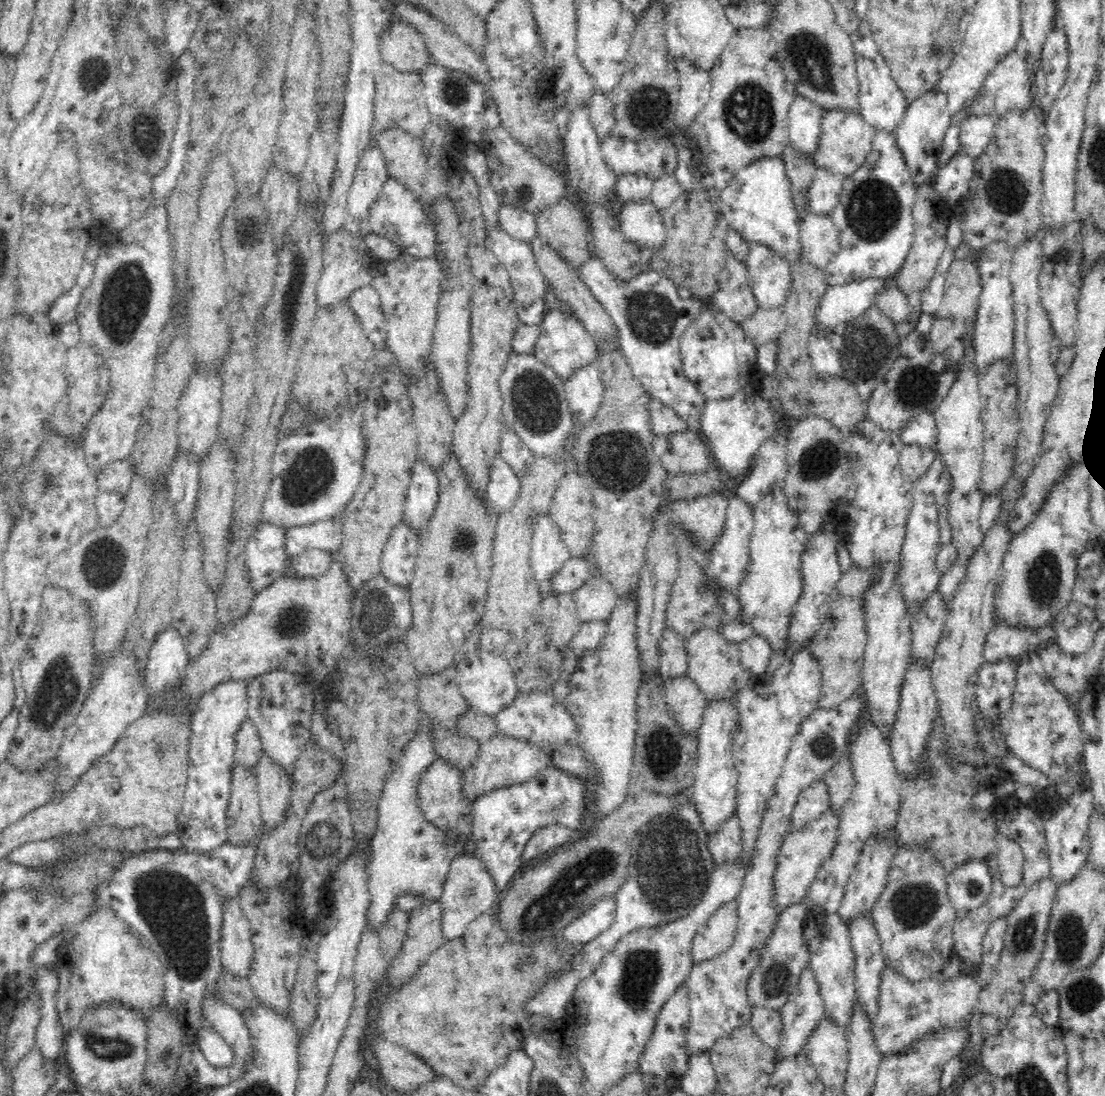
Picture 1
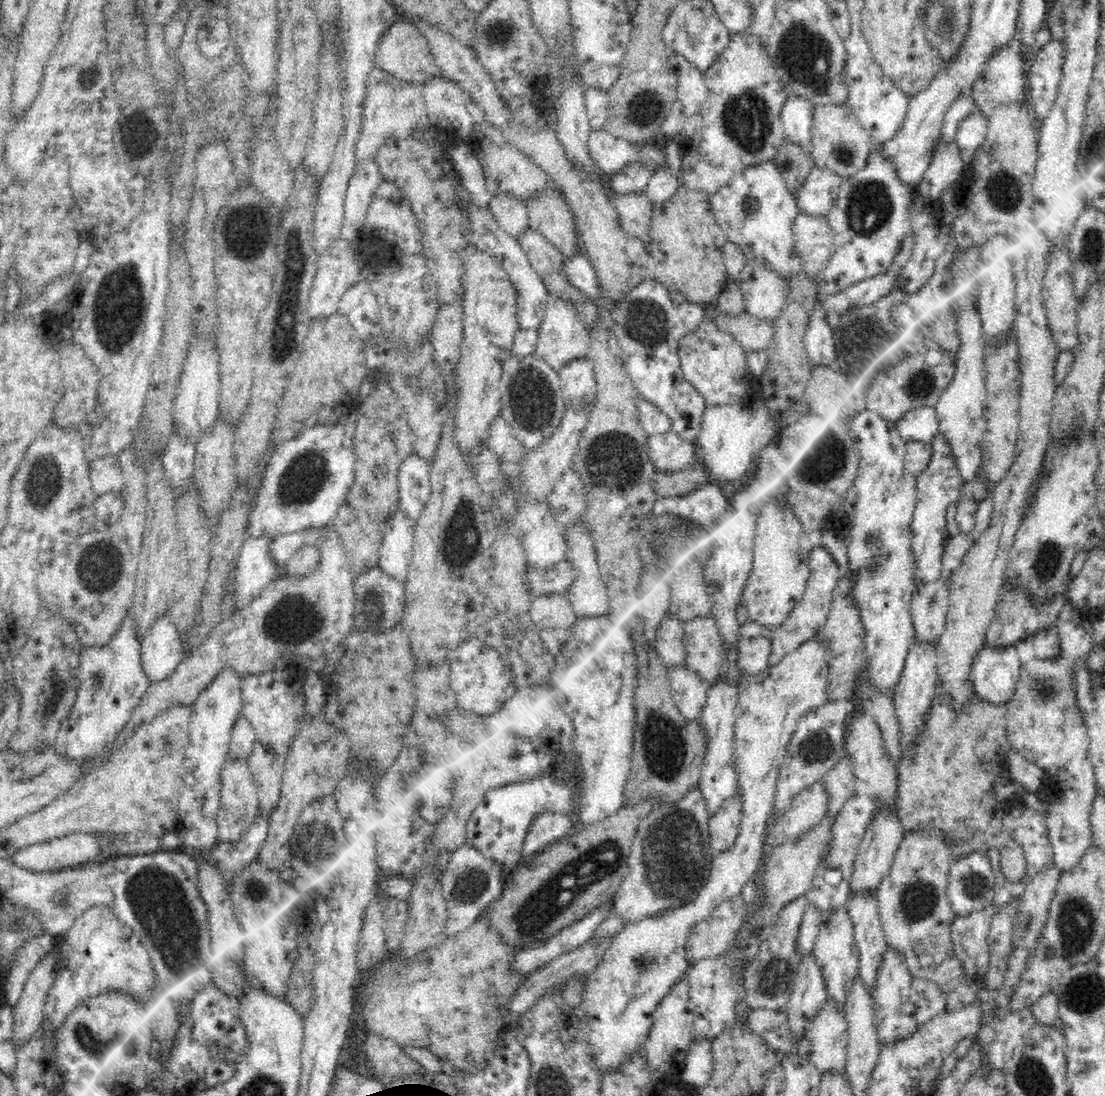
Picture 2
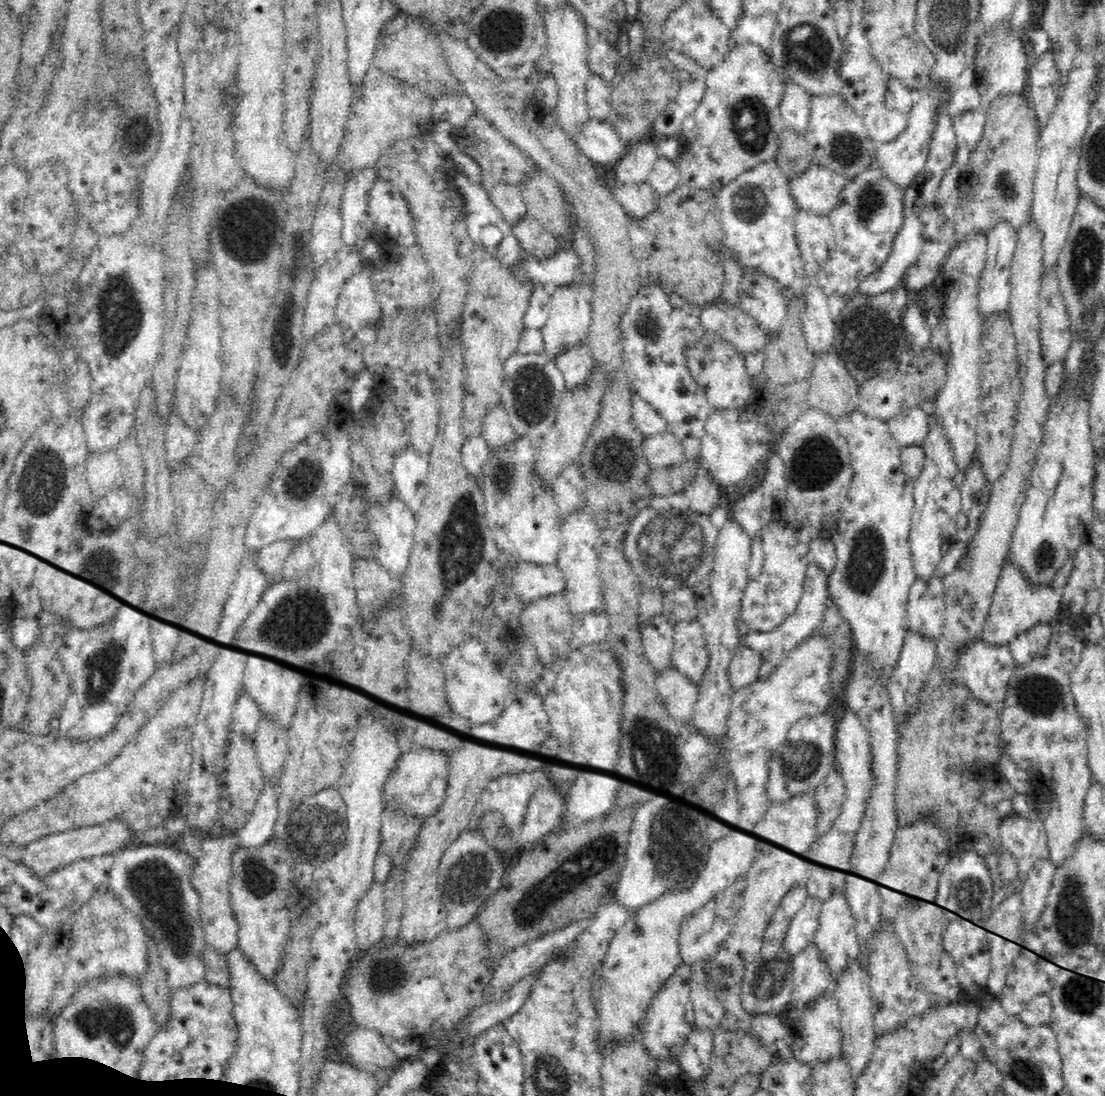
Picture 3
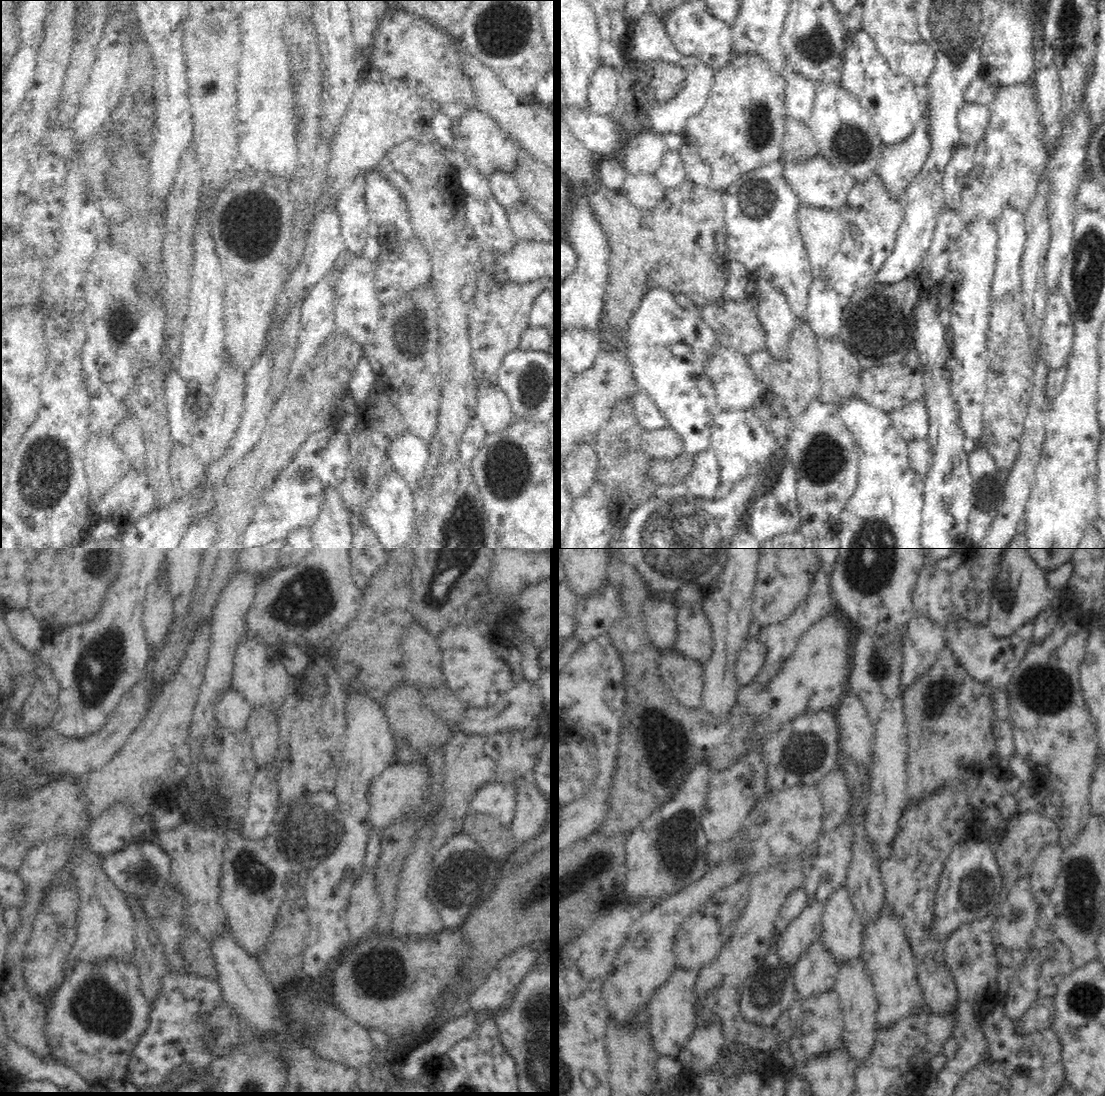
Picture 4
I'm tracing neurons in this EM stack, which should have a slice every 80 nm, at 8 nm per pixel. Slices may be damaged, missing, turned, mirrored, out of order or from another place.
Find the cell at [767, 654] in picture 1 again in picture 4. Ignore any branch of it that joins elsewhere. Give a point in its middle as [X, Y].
[750, 661]

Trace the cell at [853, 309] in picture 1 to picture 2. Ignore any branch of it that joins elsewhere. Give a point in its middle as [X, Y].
[868, 293]

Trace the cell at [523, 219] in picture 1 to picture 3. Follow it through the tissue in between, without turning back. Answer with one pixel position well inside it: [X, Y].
[508, 198]

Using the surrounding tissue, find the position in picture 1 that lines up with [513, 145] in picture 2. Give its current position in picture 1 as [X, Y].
[516, 142]

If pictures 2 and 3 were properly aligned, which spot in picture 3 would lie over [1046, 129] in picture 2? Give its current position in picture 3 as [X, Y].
[1049, 127]

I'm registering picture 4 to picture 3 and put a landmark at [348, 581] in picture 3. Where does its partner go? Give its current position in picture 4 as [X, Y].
[348, 568]

